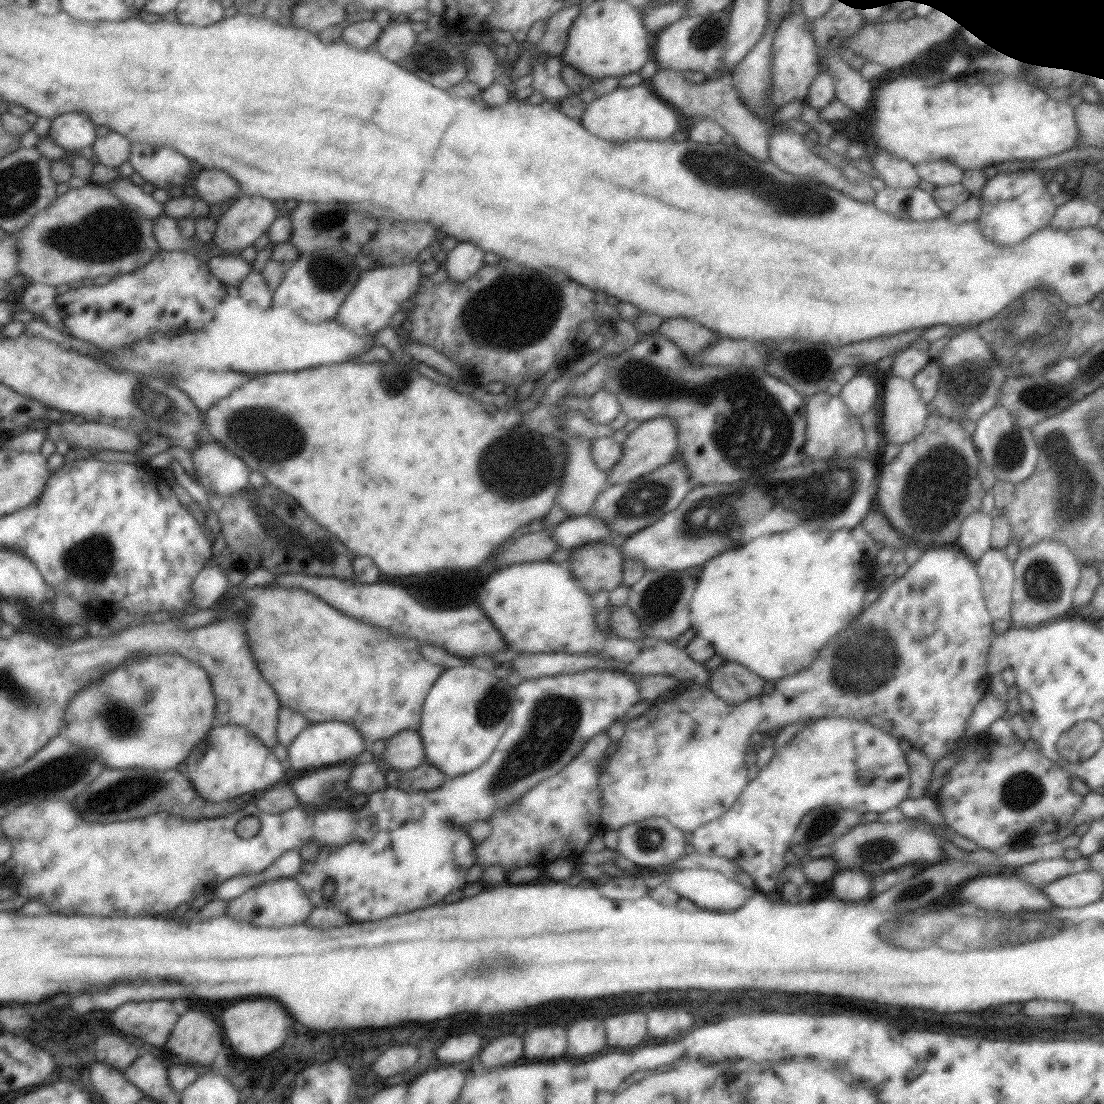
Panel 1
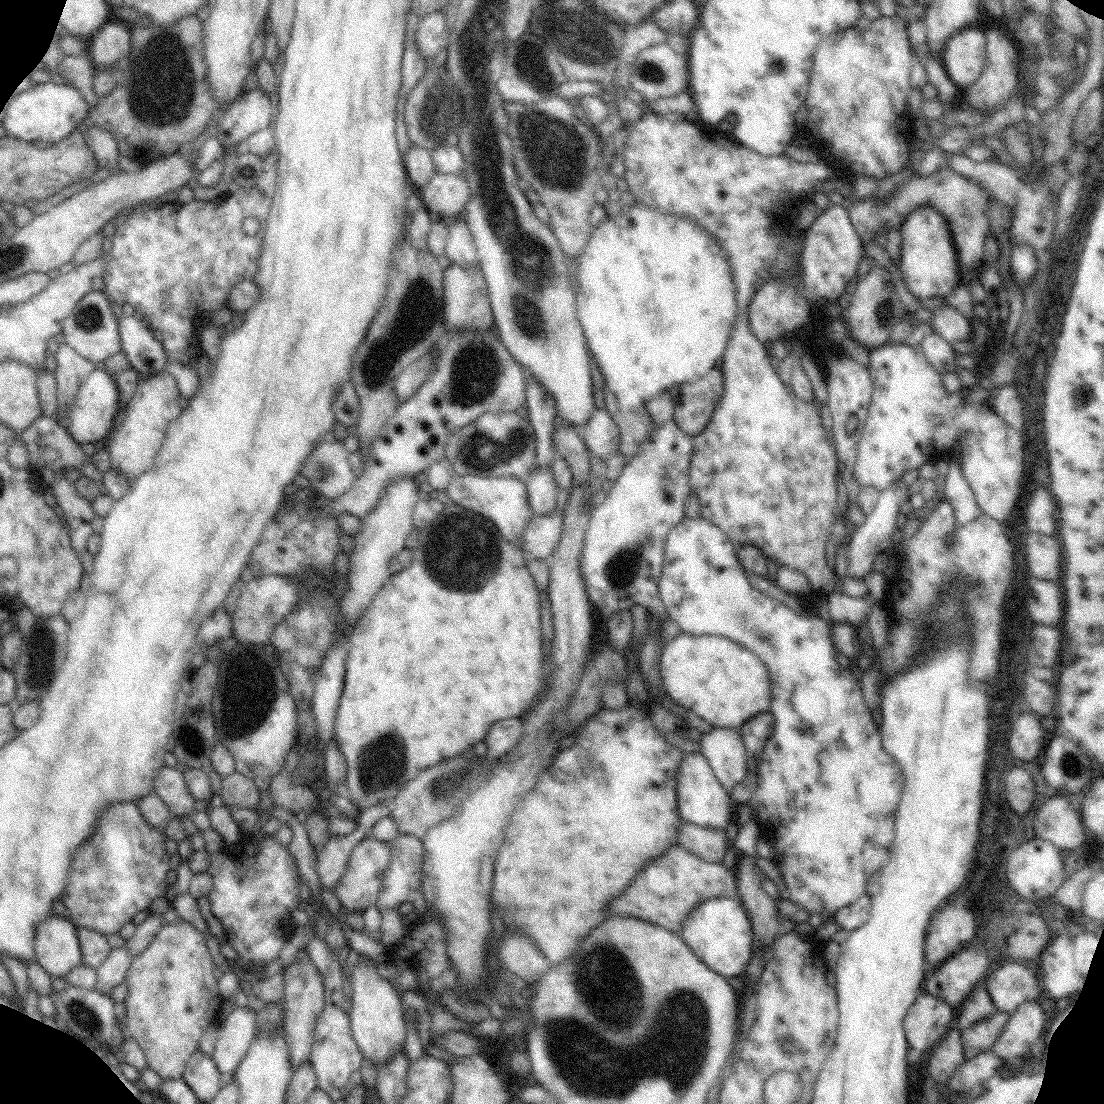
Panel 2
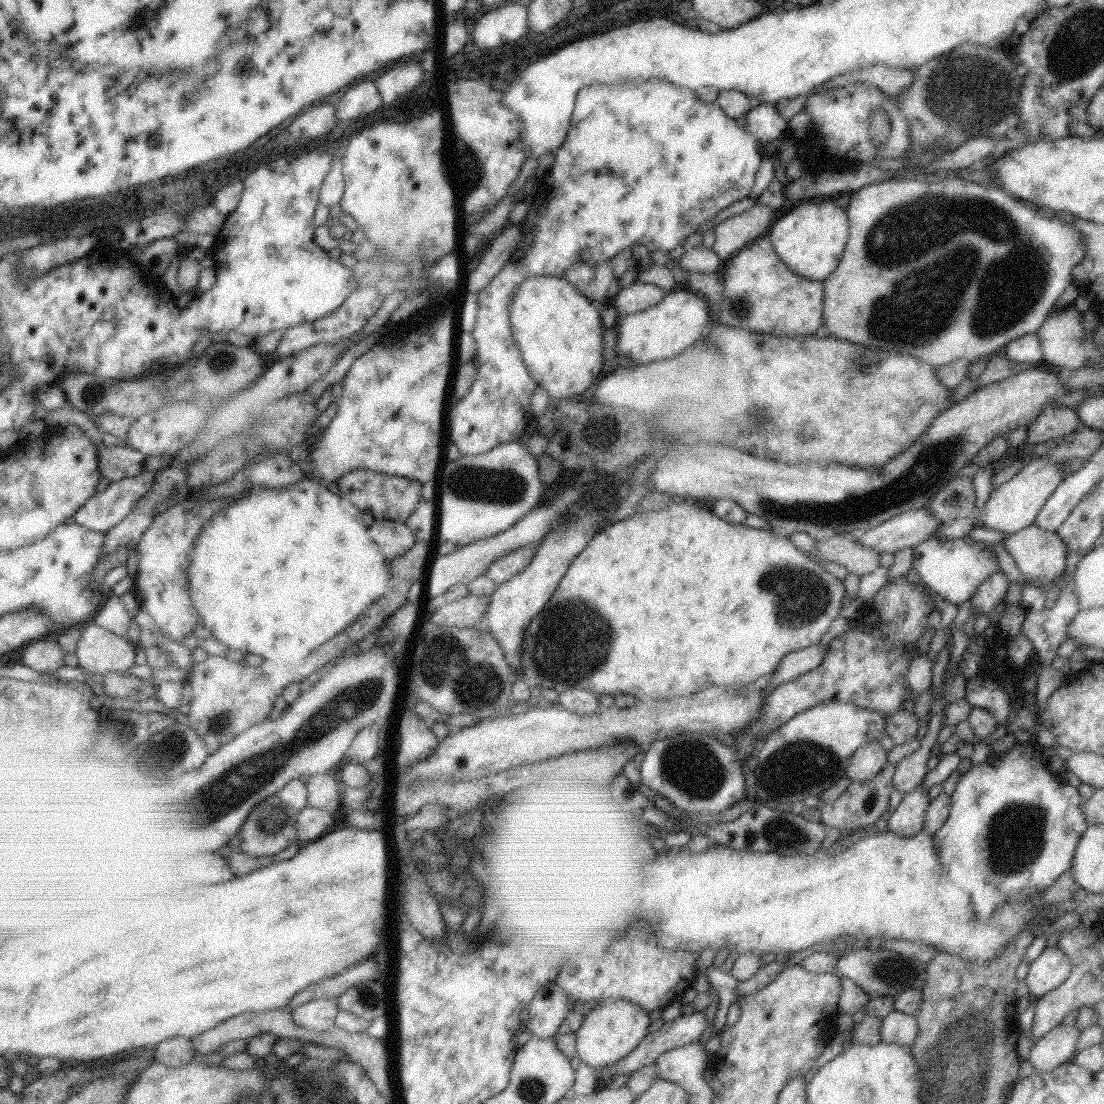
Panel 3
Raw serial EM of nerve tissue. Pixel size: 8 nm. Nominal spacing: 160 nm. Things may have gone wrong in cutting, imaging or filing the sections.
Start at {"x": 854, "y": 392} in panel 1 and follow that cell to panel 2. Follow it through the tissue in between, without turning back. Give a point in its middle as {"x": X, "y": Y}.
{"x": 459, "y": 247}

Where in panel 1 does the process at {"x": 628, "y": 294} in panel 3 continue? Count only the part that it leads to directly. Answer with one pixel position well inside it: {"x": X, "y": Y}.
{"x": 404, "y": 751}

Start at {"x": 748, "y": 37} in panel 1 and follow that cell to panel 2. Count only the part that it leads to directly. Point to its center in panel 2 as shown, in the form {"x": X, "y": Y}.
{"x": 146, "y": 355}

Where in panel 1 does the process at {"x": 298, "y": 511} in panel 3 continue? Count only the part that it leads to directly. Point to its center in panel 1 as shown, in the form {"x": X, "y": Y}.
{"x": 772, "y": 604}

